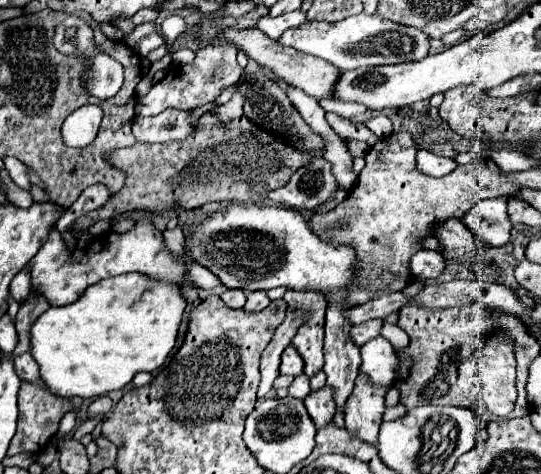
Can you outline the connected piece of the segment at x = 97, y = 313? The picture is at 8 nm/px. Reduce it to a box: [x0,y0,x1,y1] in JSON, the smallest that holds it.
[32,272,186,398]

